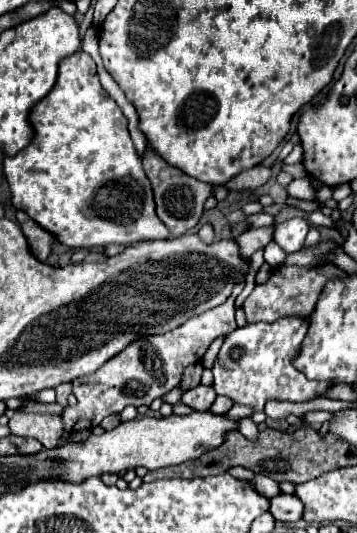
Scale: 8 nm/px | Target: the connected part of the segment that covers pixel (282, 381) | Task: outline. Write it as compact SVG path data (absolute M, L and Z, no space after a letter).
M281 318L279 322L273 324L247 324L245 328L237 328L231 334L227 334L215 362L213 362L213 388L217 394L229 396L235 404L247 404L251 406L255 412L263 412L265 402L269 398L273 400L289 400L289 402L305 402L311 398L321 396L327 388L331 388L329 382L311 382L307 380L299 370L295 370L295 366L291 364L291 358L295 358L295 354L299 352L299 342L303 342L307 334L307 320L305 318Z

